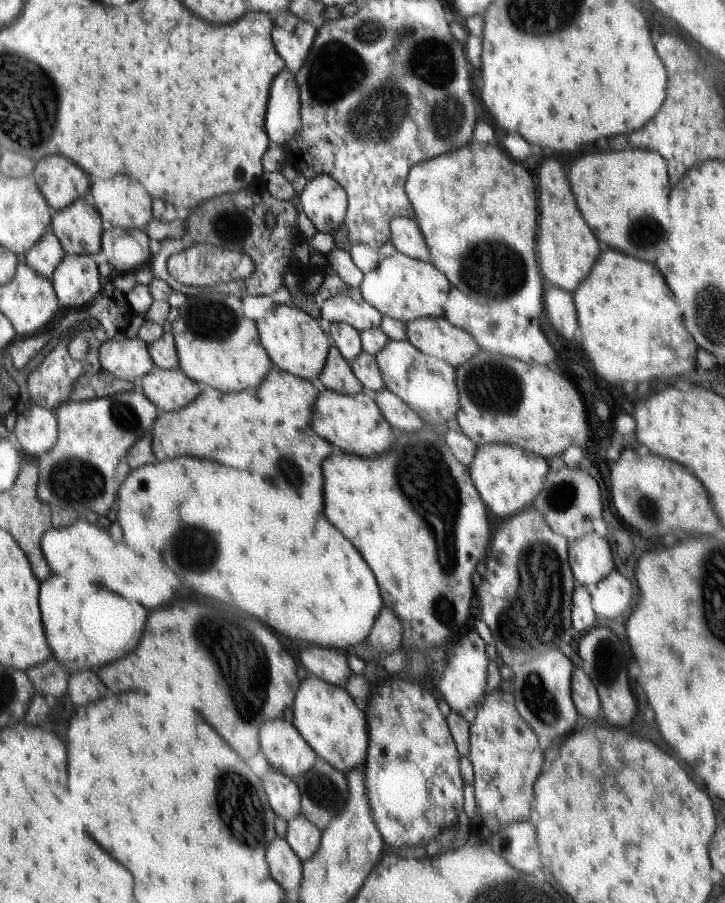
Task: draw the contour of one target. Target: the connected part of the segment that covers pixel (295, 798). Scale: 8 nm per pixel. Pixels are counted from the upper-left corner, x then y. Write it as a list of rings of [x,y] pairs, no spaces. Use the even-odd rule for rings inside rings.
[[[271,768],[261,782],[267,800],[278,817],[288,822],[301,814],[300,792],[295,780]]]

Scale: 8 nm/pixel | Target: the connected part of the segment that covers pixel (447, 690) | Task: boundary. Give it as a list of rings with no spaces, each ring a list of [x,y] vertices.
[[[472,630],[462,640],[456,641],[452,648],[449,648],[447,655],[448,665],[437,686],[442,698],[449,704],[451,712],[462,714],[470,708],[477,708],[486,694],[486,676],[488,676],[486,671],[489,661],[488,656],[486,656],[486,643],[476,630]]]

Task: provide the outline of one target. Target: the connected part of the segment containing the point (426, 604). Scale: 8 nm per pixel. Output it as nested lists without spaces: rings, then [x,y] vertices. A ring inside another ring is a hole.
[[[427,425],[424,429],[416,432],[399,432],[396,442],[392,444],[392,448],[382,456],[373,456],[372,458],[353,457],[347,452],[342,452],[337,446],[332,446],[332,454],[322,462],[321,467],[323,472],[324,516],[332,526],[336,526],[344,534],[344,538],[348,538],[354,544],[356,550],[362,555],[362,558],[374,573],[380,587],[384,606],[388,606],[388,610],[396,614],[396,618],[398,618],[400,626],[404,630],[404,638],[402,638],[404,650],[410,650],[410,648],[428,650],[432,646],[440,646],[442,642],[446,642],[452,636],[459,636],[460,634],[457,634],[458,630],[466,624],[466,620],[470,616],[470,603],[472,598],[476,596],[476,589],[470,578],[472,578],[472,573],[476,571],[478,563],[487,556],[491,542],[490,522],[488,522],[486,505],[482,502],[474,486],[470,476],[470,469],[454,458],[454,454],[450,452],[448,445],[442,442],[438,438],[438,434],[432,432],[430,426]]]

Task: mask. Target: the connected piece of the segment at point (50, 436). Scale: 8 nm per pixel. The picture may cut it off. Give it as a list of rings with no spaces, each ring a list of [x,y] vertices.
[[[31,403],[18,412],[13,433],[28,454],[39,457],[56,444],[58,420],[53,411]]]

